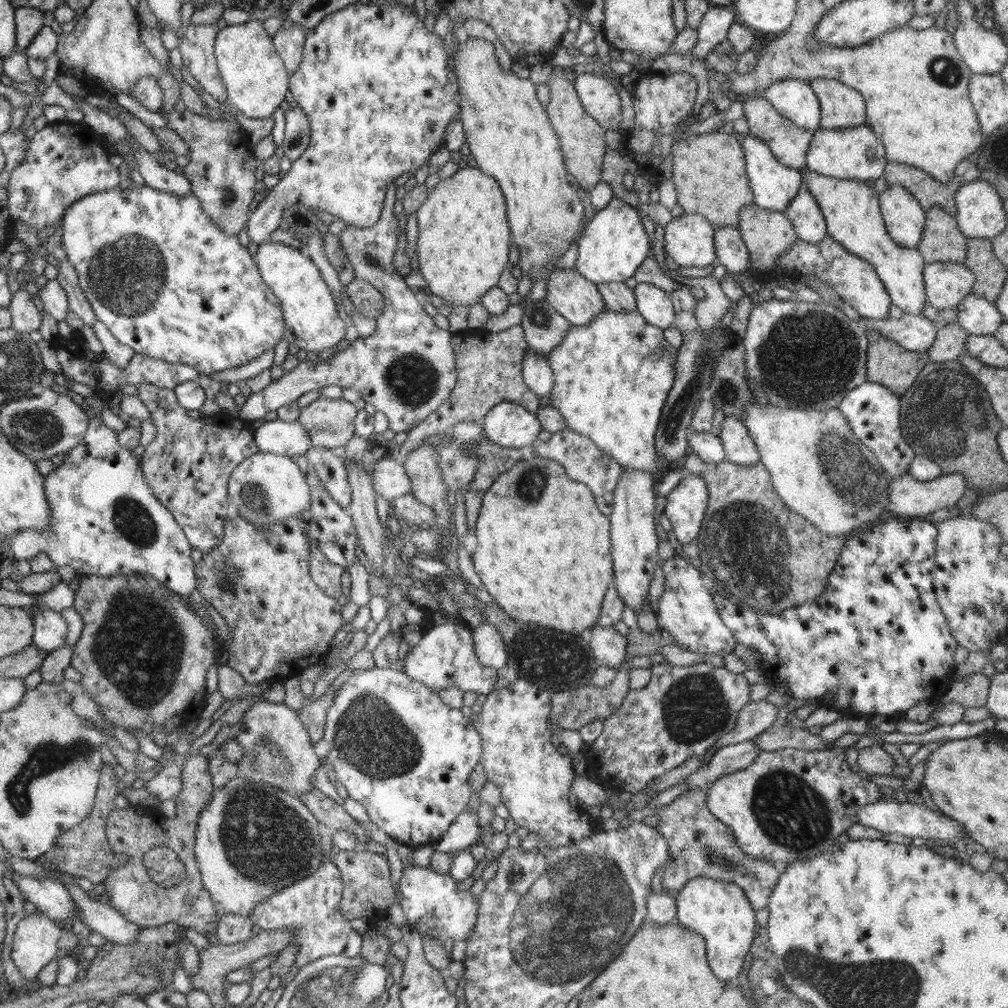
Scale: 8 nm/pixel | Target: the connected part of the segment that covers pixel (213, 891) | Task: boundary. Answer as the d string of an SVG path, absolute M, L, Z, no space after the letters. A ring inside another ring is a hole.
M240 777L230 779L223 787L213 790L212 798L208 804L200 811L199 819L196 821L196 836L194 854L201 872L201 881L203 887L210 893L211 899L214 901L214 908L218 914L238 914L249 916L251 910L260 904L260 901L266 900L272 893L291 885L291 882L302 880L311 874L314 874L318 867L325 860L324 853L320 847L319 826L316 817L309 811L307 806L294 794L287 793L279 788L274 788L266 783L250 781Z

